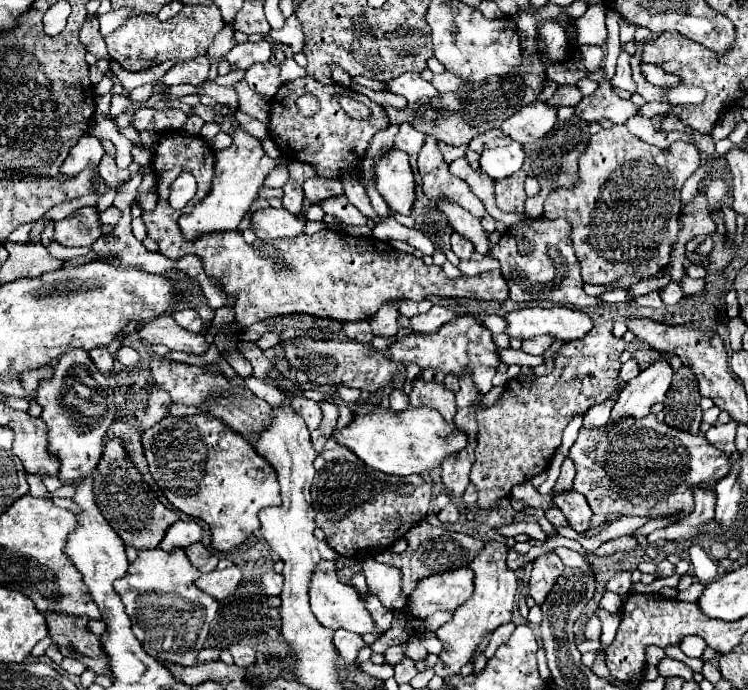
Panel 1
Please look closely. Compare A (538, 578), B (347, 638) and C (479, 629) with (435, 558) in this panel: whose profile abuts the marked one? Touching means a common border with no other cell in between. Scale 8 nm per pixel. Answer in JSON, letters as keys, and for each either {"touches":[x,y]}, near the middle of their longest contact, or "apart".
{"A":"apart","B":"apart","C":{"touches":[476,555]}}

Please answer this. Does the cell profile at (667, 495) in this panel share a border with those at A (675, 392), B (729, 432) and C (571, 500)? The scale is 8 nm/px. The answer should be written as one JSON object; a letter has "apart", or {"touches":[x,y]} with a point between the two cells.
{"A":{"touches":[680,430]},"B":{"touches":[716,447]},"C":{"touches":[585,500]}}

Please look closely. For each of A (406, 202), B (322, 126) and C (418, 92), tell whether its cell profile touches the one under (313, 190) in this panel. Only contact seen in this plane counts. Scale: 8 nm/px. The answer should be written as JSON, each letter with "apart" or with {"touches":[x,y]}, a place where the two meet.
{"A":"apart","B":{"touches":[324,176]},"C":"apart"}

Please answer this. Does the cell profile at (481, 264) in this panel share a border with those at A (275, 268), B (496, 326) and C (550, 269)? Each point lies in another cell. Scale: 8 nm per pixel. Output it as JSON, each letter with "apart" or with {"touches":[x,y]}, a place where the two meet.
{"A":{"touches":[481,273]},"B":"apart","C":{"touches":[497,260]}}

